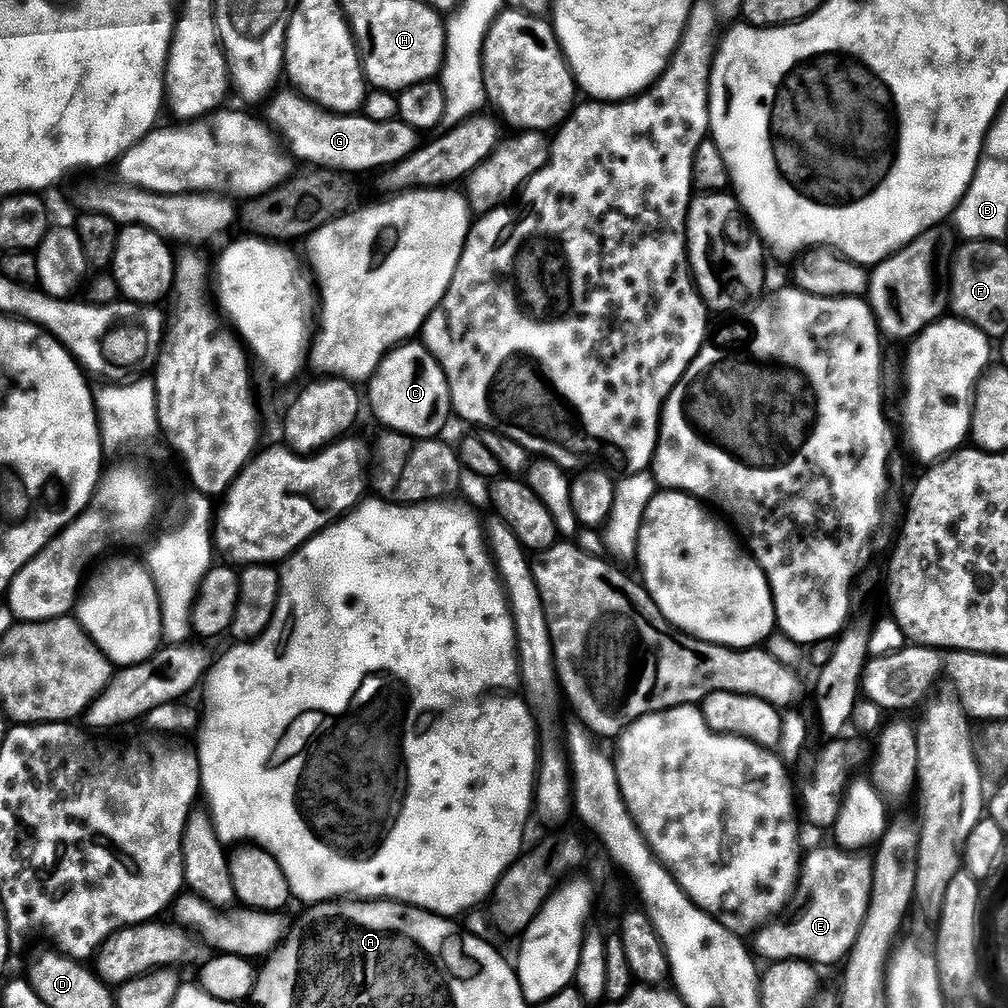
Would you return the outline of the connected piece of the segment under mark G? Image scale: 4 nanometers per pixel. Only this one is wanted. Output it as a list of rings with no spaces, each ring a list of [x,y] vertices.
[[[277,91],[271,97],[272,105],[268,108],[266,120],[297,161],[309,160],[307,163],[312,166],[361,174],[372,172],[375,168],[391,169],[411,156],[421,143],[421,133],[399,118],[390,122],[374,122],[363,114],[330,112],[315,104],[303,92],[291,91]]]

